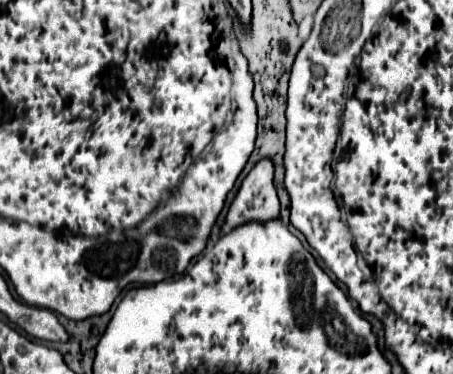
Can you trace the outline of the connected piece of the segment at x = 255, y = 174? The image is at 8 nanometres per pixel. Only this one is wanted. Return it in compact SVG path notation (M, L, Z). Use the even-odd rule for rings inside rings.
M261 158L245 176L225 220L227 230L249 220L271 220L279 216L279 198L275 190L275 164Z

